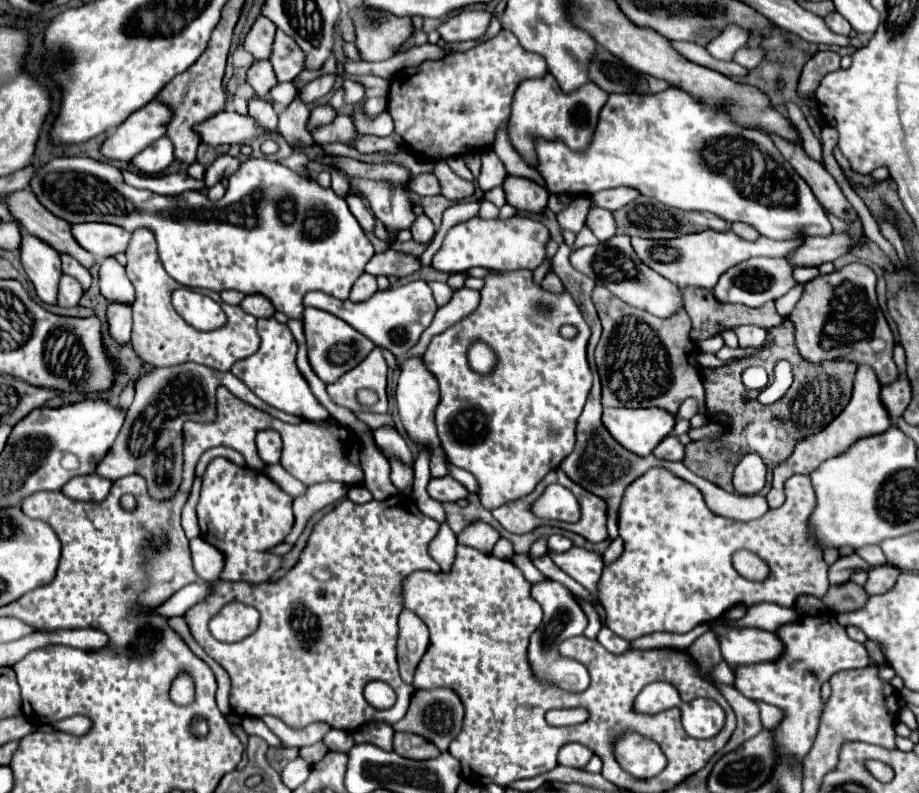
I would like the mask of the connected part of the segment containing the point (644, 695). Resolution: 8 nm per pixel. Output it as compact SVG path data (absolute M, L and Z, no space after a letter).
M652 682L644 686L634 702L634 710L640 714L658 714L674 706L680 706L680 696L668 682Z

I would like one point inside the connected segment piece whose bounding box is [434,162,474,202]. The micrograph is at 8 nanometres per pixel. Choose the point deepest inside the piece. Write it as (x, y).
(453, 187)

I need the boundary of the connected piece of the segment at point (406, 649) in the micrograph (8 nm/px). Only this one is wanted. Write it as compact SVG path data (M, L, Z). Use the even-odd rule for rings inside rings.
M402 610L400 620L400 638L398 638L398 664L400 664L400 676L404 682L412 682L414 670L424 656L428 648L428 626L416 618L416 614Z

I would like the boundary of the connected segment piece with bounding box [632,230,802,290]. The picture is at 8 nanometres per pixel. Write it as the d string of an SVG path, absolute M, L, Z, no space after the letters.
M704 230L698 234L672 238L668 242L656 242L656 240L648 240L648 238L632 238L632 248L648 268L652 268L660 276L672 280L672 284L676 284L680 290L684 290L688 286L712 288L712 286L716 286L720 274L724 274L724 270L732 268L736 262L744 262L744 260L756 258L756 256L778 258L778 256L792 252L792 248L800 246L800 242L802 242L802 238L792 240L792 242L788 242L788 240L778 242L778 240L768 240L764 236L760 236L756 242L746 242L740 236L736 236L732 230L728 230L728 232Z

